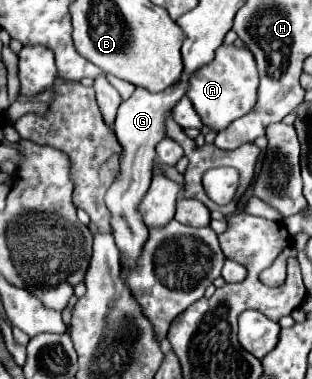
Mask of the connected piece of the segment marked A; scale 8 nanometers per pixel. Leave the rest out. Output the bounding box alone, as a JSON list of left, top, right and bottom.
[186,46,258,132]

